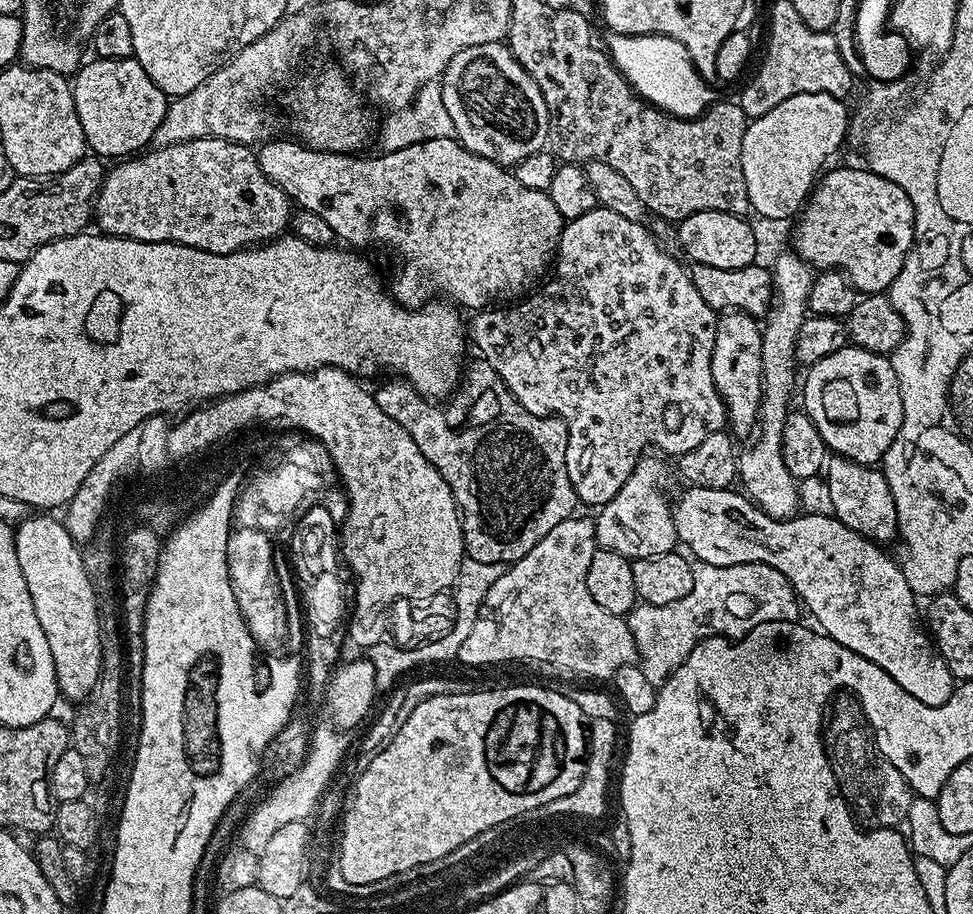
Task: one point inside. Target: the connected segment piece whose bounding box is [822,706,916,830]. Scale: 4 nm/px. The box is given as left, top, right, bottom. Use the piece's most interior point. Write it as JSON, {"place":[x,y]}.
{"place":[879,796]}

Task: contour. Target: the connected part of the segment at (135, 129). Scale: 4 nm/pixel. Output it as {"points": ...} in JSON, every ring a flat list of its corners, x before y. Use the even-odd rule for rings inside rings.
{"points":[[96,58,93,61,93,64,85,63,75,73,72,84,72,97,78,110,78,118,82,122,84,143,100,158,107,158,106,156,131,157,152,144,152,135,158,130,168,109,169,97,165,96,162,90,158,90,158,86,154,86,154,82,150,82,150,74,146,74,146,70,142,70,142,66,135,58,126,60]]}

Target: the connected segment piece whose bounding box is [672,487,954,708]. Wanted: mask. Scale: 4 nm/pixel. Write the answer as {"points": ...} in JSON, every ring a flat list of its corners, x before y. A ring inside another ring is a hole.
{"points":[[689,487,687,491,680,501,675,501,672,517,676,522,679,543,685,544,689,548,687,551,699,563,710,566,755,564,767,566,776,574,781,572,792,583,799,603,817,620,815,623,824,635,841,644,845,652,853,652,874,662,874,666,886,670,886,674,890,674,890,678,894,678,894,682,898,682,898,686,902,686,906,694,918,698,918,702,926,706,937,708,951,698,954,677,937,652,935,643,926,638,921,617,920,620,916,617,918,597,910,590,910,582,902,584,902,578,906,578,903,567,897,561,895,564,880,549,883,547,877,541,864,539,832,514,797,514,786,520,775,520,773,516,767,516,740,490]]}

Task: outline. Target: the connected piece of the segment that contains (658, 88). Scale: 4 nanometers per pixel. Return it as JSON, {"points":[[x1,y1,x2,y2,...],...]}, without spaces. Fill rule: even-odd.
{"points":[[609,33,606,50,613,64,623,73,637,95,665,112,692,119,700,116,715,101,712,86,697,73,689,52,676,39,668,36,630,36]]}

